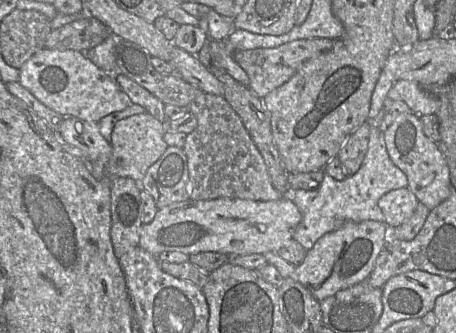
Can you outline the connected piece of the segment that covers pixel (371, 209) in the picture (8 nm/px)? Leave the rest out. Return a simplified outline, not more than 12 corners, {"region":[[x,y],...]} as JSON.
{"region":[[372,123],[359,170],[290,190],[310,250],[347,222],[385,222],[378,200],[408,186]]}

